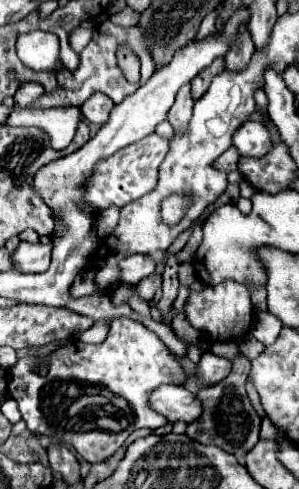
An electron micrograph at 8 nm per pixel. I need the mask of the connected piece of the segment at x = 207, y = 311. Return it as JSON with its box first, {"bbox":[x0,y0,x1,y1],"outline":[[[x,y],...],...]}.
{"bbox":[186,280,252,342],"outline":[[[226,280],[218,286],[206,286],[202,292],[190,292],[190,298],[186,302],[186,318],[188,322],[208,334],[216,342],[238,342],[246,336],[246,332],[252,326],[252,302],[250,302],[250,292],[244,284],[238,284],[234,280]]]}

